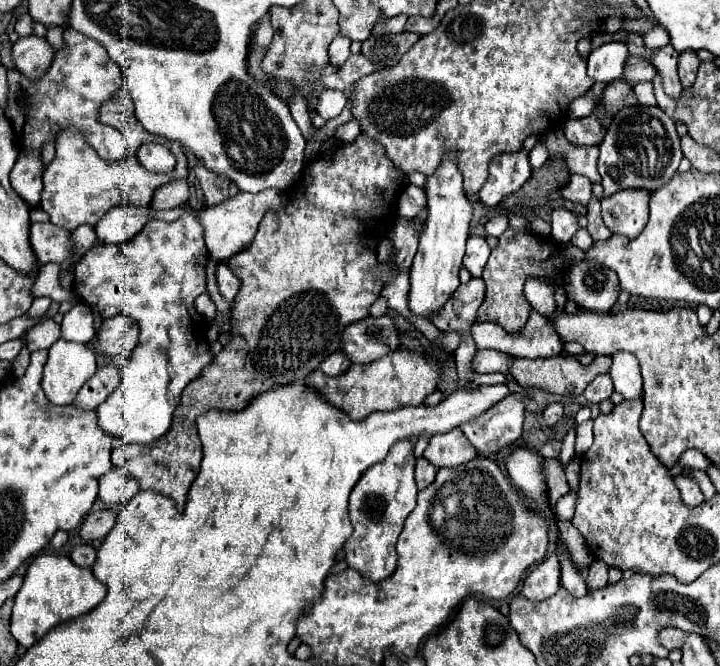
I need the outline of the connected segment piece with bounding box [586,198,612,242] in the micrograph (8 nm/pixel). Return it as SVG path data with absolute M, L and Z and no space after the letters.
M592 198L586 208L588 208L588 214L586 214L586 218L588 218L588 228L586 228L586 230L590 232L592 240L594 240L594 242L608 240L608 238L612 236L612 232L610 232L610 230L604 226L604 222L602 222L602 216L600 216L600 202L598 202L596 198Z

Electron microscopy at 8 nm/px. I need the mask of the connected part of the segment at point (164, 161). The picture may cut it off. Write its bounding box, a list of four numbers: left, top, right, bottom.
[138,144,176,172]

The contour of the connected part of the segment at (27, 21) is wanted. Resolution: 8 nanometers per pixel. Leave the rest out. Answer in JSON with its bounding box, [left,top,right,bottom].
[16,14,32,36]

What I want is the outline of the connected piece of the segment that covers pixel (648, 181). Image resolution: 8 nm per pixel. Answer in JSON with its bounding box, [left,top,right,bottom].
[598,106,682,196]

